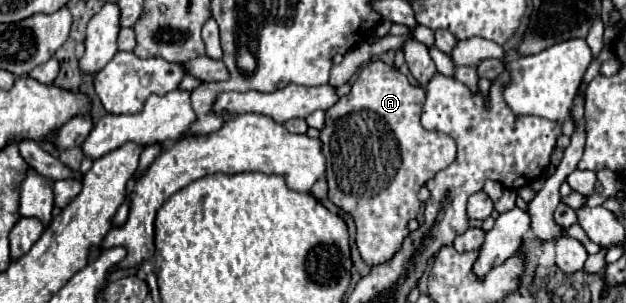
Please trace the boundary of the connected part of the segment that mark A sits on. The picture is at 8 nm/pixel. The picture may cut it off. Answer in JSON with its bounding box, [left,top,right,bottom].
[320,60,456,266]

